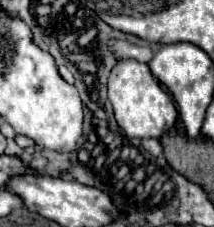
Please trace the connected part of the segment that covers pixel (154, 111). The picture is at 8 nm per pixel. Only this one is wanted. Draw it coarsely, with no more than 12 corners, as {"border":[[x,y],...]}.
{"border":[[117,61],[107,87],[129,137],[161,137],[175,105],[147,63]]}

